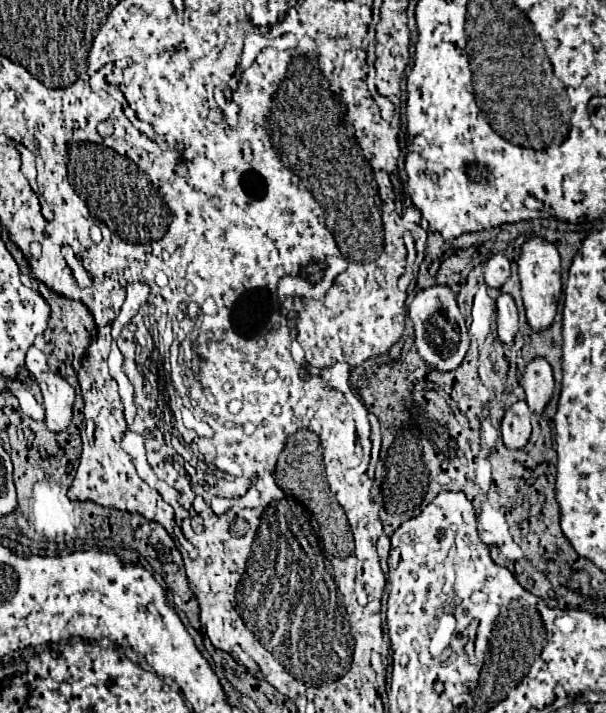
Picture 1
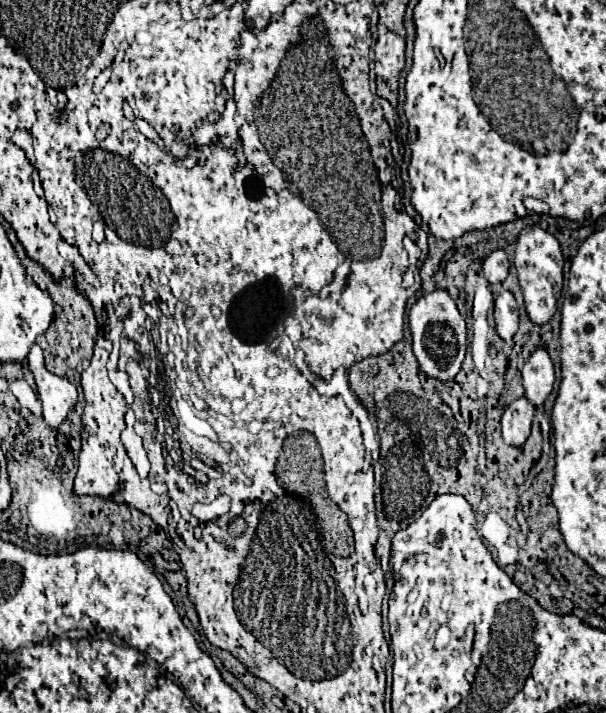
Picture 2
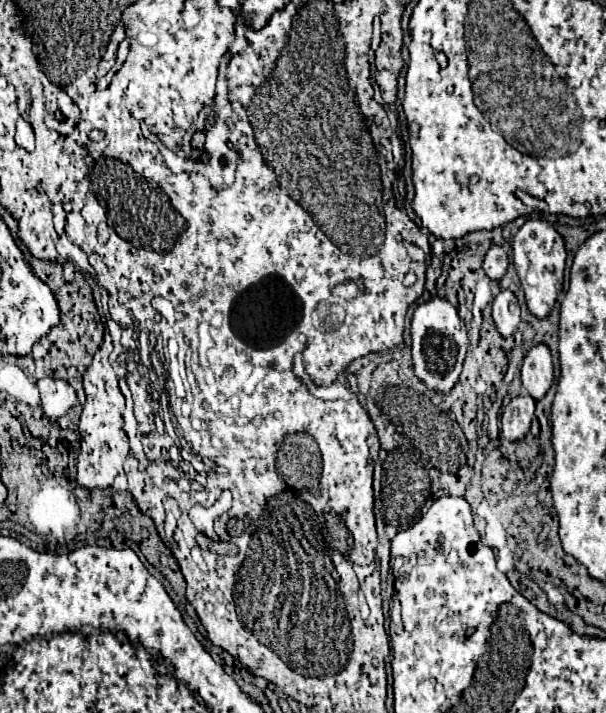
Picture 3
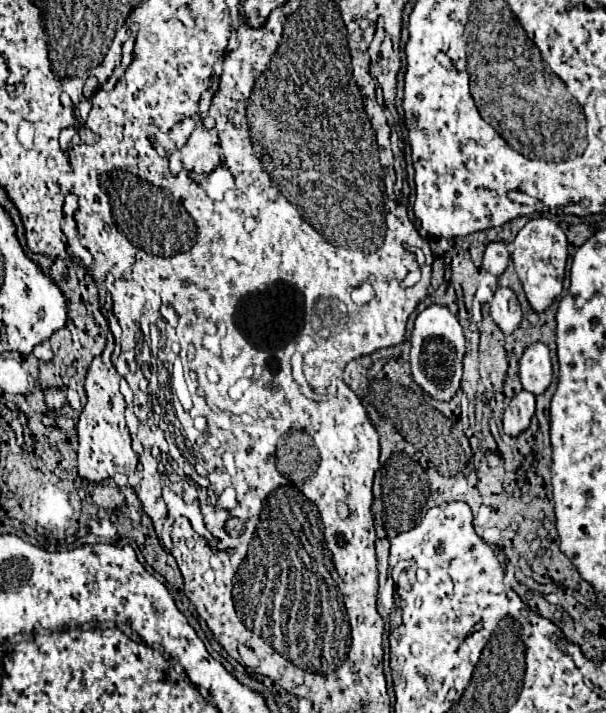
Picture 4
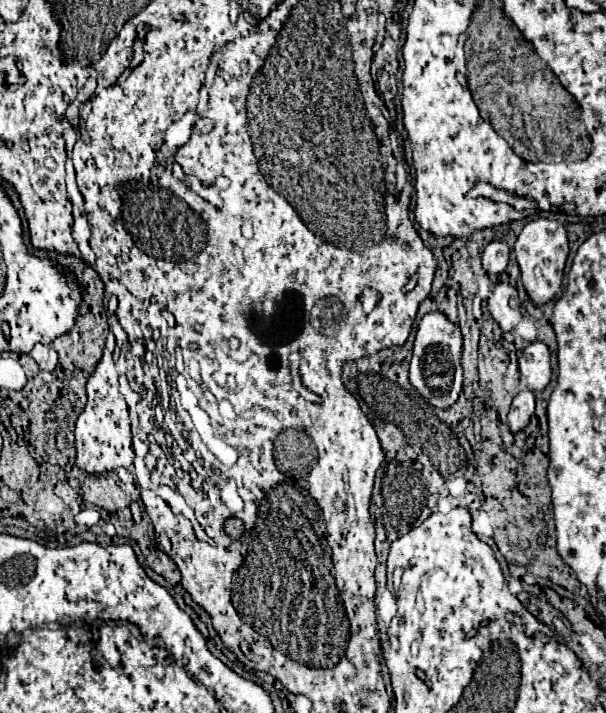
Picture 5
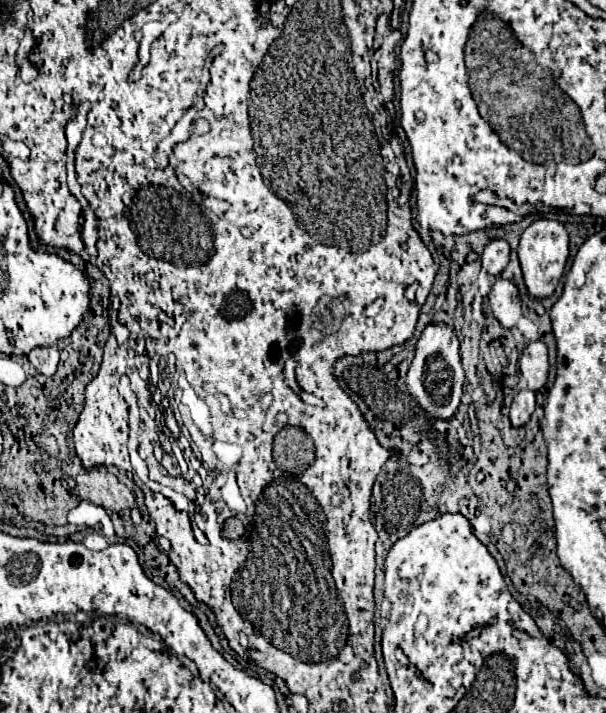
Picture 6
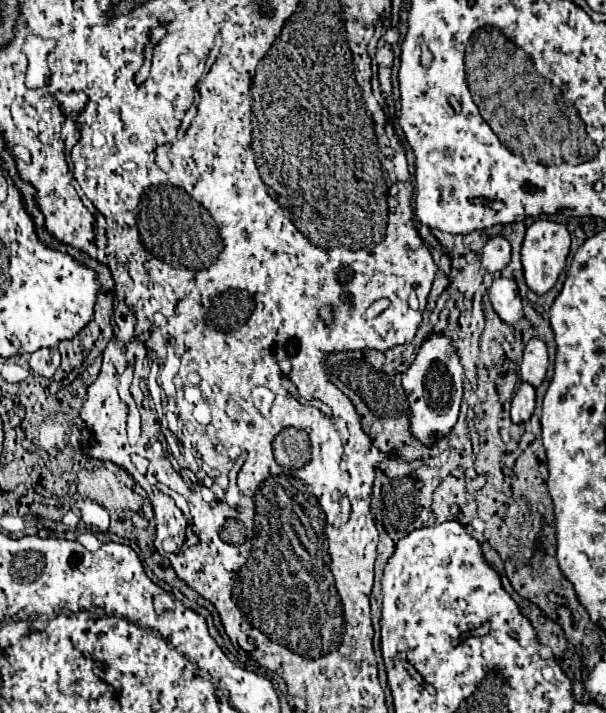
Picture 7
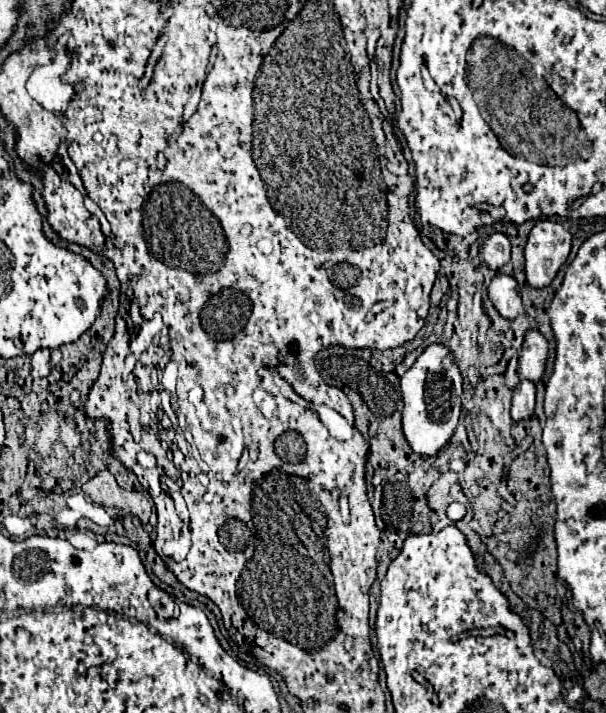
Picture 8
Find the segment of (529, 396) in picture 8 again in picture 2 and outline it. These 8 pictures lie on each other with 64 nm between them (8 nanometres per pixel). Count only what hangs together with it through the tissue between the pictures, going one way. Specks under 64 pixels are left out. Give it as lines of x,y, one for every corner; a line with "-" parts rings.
526,396
514,400
502,414
504,442
522,446
530,436
532,418
534,418
534,404

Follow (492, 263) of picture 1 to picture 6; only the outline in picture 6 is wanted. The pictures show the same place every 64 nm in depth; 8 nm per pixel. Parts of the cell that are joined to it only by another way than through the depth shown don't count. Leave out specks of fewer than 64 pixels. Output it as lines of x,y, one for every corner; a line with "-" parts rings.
502,238
500,240
490,240
480,258
482,258
482,268
488,274
496,276
506,268
506,264
510,260
510,246

